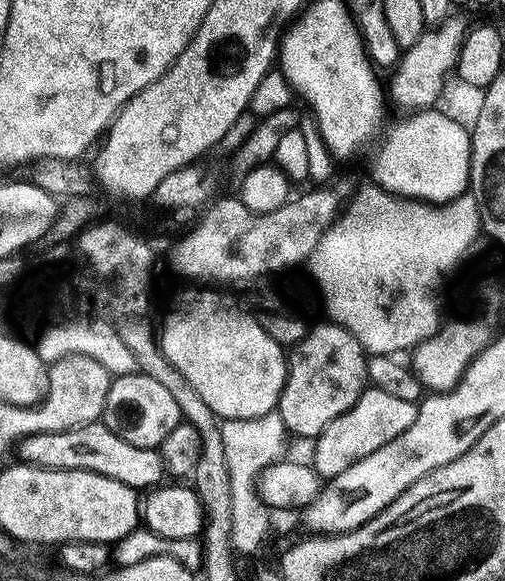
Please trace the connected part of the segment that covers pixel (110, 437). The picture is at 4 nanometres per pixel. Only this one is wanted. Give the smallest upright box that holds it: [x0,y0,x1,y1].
[17,421,167,492]

